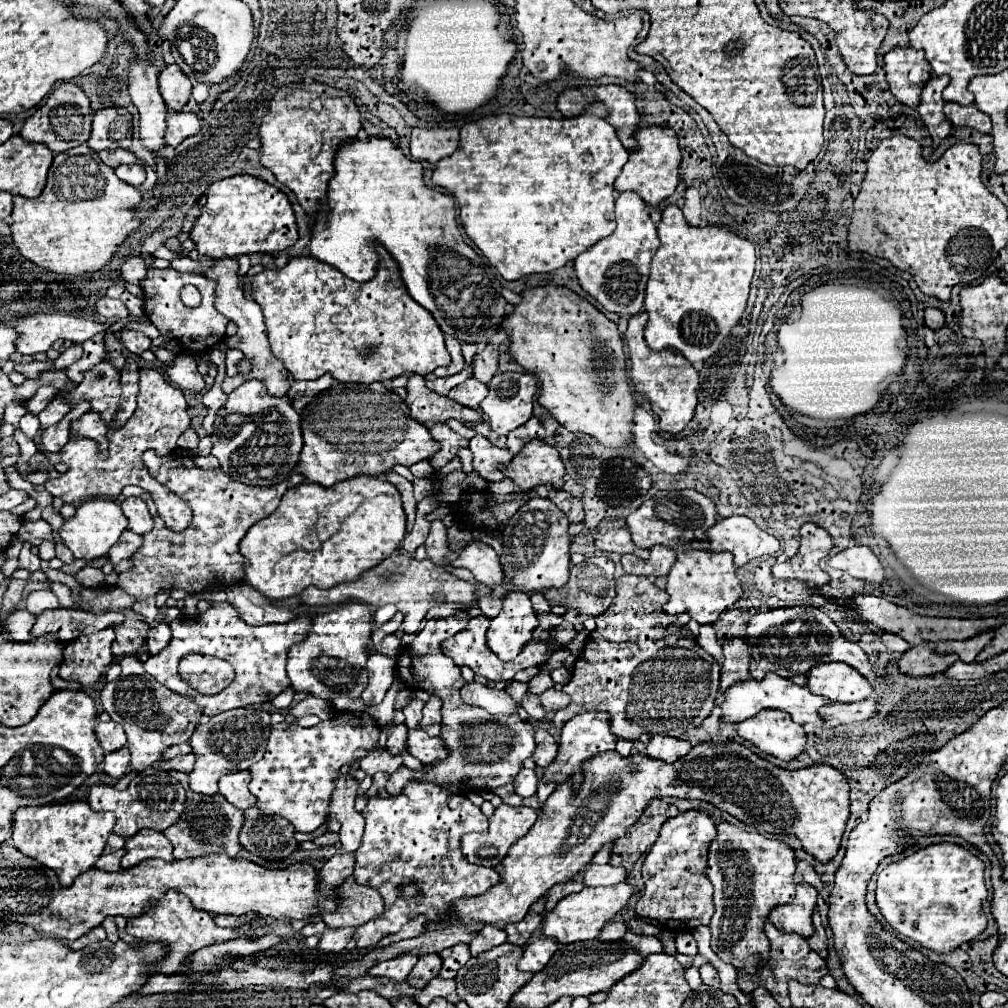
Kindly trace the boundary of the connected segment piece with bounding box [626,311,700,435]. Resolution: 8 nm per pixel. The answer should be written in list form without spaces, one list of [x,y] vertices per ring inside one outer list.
[[[646,311],[630,317],[628,321],[628,331],[626,331],[626,343],[630,347],[630,379],[634,383],[634,389],[650,401],[652,411],[658,415],[660,421],[660,429],[668,431],[668,433],[680,433],[690,419],[694,417],[694,409],[696,409],[696,393],[698,393],[698,373],[696,369],[690,365],[690,361],[674,351],[674,349],[666,349],[666,351],[652,351],[646,341],[644,341],[644,325],[646,325],[648,317]]]

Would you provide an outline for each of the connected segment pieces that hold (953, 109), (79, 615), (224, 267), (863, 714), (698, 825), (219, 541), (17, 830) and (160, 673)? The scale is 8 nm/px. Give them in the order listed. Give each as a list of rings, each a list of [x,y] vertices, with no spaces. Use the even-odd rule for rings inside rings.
[[[946,103],[944,105],[944,115],[950,119],[954,127],[970,127],[980,133],[990,133],[992,123],[990,117],[980,113],[974,105],[958,105],[958,103]]]
[[[50,609],[44,611],[40,615],[36,615],[36,623],[32,629],[34,637],[40,635],[56,635],[56,641],[62,643],[70,643],[80,635],[88,635],[88,633],[96,633],[102,631],[104,627],[122,623],[124,615],[122,613],[88,613],[88,611],[80,611],[80,609]]]
[[[216,259],[216,263],[204,271],[204,275],[208,279],[216,281],[216,309],[228,317],[230,321],[234,321],[238,325],[238,333],[234,337],[228,339],[228,343],[232,341],[230,347],[240,349],[244,353],[244,357],[252,363],[252,371],[248,375],[236,375],[236,377],[226,377],[222,383],[222,391],[224,393],[232,393],[236,387],[240,387],[244,381],[250,379],[258,379],[264,383],[266,393],[270,393],[272,397],[286,397],[288,395],[288,371],[286,367],[282,367],[280,361],[276,361],[276,357],[270,351],[270,345],[267,337],[266,325],[262,319],[262,309],[256,301],[250,301],[244,297],[242,293],[242,285],[240,285],[240,275],[238,275],[238,261],[234,259]]]
[[[866,699],[860,703],[828,703],[824,705],[818,715],[824,717],[826,725],[824,727],[838,727],[838,725],[848,725],[852,721],[864,721],[874,715],[878,701]]]
[[[686,811],[666,821],[660,829],[660,837],[642,863],[644,893],[636,903],[636,915],[654,919],[662,925],[670,923],[678,933],[692,931],[698,925],[708,925],[714,915],[712,893],[714,887],[706,879],[708,845],[716,837],[714,821],[702,811]]]
[[[146,451],[142,459],[154,479],[192,505],[194,521],[182,533],[166,529],[156,513],[152,497],[142,493],[142,499],[146,501],[154,519],[154,529],[144,535],[142,547],[132,555],[132,569],[118,575],[118,585],[136,599],[146,599],[162,589],[184,589],[188,593],[200,593],[206,589],[222,589],[244,581],[244,565],[242,555],[238,553],[238,541],[244,537],[250,525],[276,511],[282,495],[288,489],[286,483],[282,481],[272,487],[250,487],[240,481],[232,481],[222,473],[222,469],[204,471],[194,467],[192,457],[158,457],[154,451]]]
[[[84,801],[42,805],[42,807],[22,807],[14,813],[12,845],[18,847],[26,857],[56,871],[62,887],[70,887],[74,879],[92,869],[102,855],[108,835],[116,823],[114,813],[96,813]]]
[[[212,603],[212,607],[200,615],[180,615],[174,621],[168,623],[172,629],[172,641],[166,649],[162,649],[158,655],[148,657],[144,663],[144,669],[160,681],[164,687],[168,687],[174,693],[184,693],[186,697],[194,697],[196,705],[202,709],[204,715],[218,715],[228,709],[236,707],[248,707],[248,705],[262,705],[266,701],[272,701],[278,693],[282,693],[290,679],[286,675],[286,653],[288,647],[294,643],[300,643],[308,629],[310,619],[300,617],[290,623],[282,625],[260,625],[250,627],[242,619],[238,619],[236,609],[230,603]],[[188,653],[204,653],[204,655],[216,655],[224,661],[228,661],[236,669],[234,683],[218,695],[200,695],[190,689],[186,681],[176,677],[176,667],[180,657]]]

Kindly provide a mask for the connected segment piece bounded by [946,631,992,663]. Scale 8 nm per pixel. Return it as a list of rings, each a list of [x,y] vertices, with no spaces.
[[[992,631],[980,633],[978,637],[966,639],[966,641],[946,641],[946,653],[956,653],[960,657],[960,661],[964,663],[972,663],[976,659],[976,655],[992,641]]]

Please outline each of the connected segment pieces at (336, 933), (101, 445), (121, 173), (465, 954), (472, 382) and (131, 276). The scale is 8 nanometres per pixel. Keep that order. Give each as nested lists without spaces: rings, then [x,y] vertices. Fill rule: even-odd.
[[[326,929],[320,937],[318,951],[324,955],[340,955],[348,945],[348,939],[352,939],[352,933],[354,929]]]
[[[88,411],[88,413],[84,413],[80,419],[72,421],[72,425],[70,425],[70,435],[94,439],[94,441],[98,443],[98,449],[100,449],[102,457],[106,457],[106,453],[108,453],[107,429],[100,414],[94,411]]]
[[[132,163],[132,165],[118,165],[118,167],[114,169],[114,173],[116,173],[122,181],[132,183],[134,187],[138,187],[138,185],[146,179],[146,171],[144,171],[144,167],[138,165],[138,163]]]
[[[458,945],[450,947],[450,949],[444,949],[440,953],[442,957],[442,969],[440,969],[440,975],[442,977],[448,977],[448,979],[454,979],[458,969],[470,959],[470,951],[468,951],[468,945],[466,949],[458,949]]]
[[[470,377],[466,379],[462,385],[454,387],[448,397],[460,405],[466,405],[470,409],[478,409],[480,407],[480,401],[488,395],[488,387],[484,383],[480,383],[478,379]]]
[[[130,257],[124,261],[120,275],[124,281],[138,285],[142,279],[146,279],[146,263],[142,257]]]

